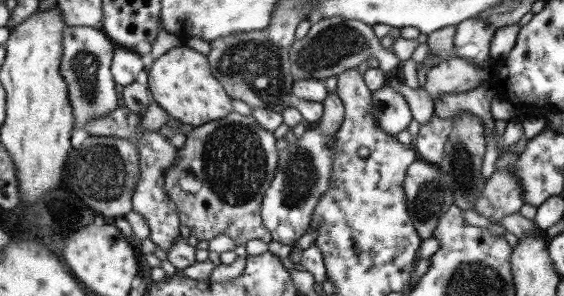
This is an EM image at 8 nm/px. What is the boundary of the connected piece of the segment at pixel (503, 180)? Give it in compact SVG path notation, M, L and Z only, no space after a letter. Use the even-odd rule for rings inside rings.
M509 168L493 171L475 203L475 212L489 222L498 223L503 216L518 212L523 204L517 176Z

